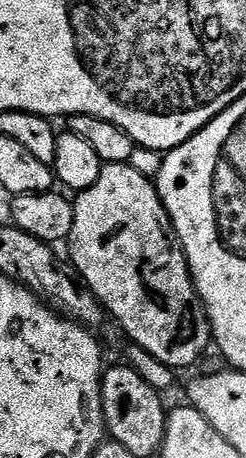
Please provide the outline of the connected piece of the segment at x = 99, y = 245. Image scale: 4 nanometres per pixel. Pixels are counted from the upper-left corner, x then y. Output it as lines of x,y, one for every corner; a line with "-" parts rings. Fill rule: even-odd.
102,164
99,179
76,194
73,214
75,223
71,223
67,242
68,260
77,270
85,288
97,296
106,314
121,324
122,331
129,336
132,344
159,359
159,363
170,365
174,371
195,364
204,355
205,348
208,345
210,348
213,329
156,184
135,171
131,164

